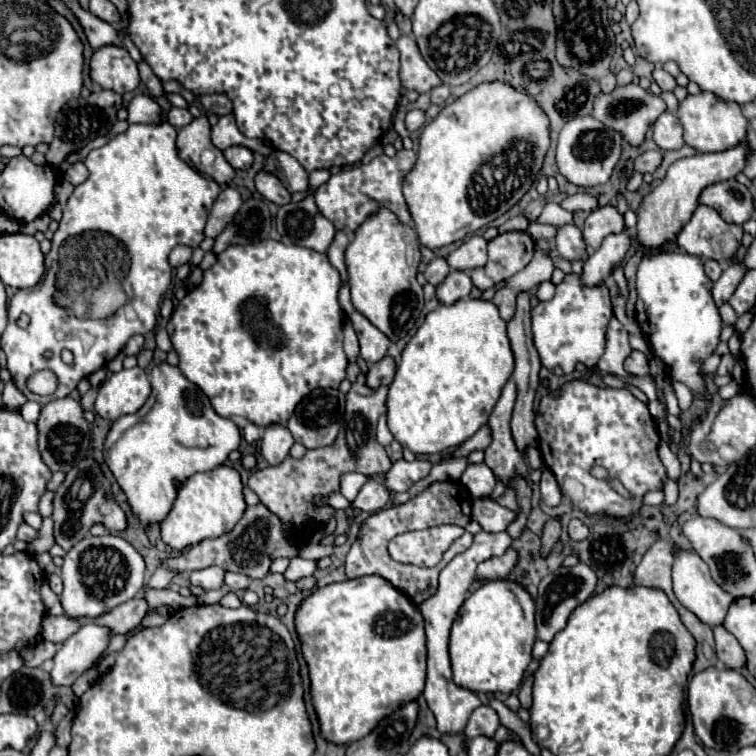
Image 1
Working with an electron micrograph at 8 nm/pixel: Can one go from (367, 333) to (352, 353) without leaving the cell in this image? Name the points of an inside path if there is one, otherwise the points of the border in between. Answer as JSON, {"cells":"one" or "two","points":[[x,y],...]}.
{"cells":"two","points":[[347,318],[351,321],[351,324],[355,329],[360,346],[360,356]]}

